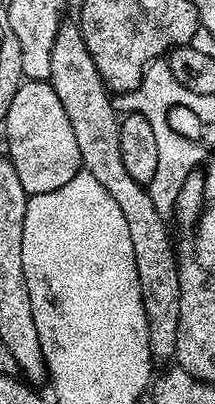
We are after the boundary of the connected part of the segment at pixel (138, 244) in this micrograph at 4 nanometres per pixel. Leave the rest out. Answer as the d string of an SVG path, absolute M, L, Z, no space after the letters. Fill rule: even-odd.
M67 18L60 23L59 33L53 44L53 70L49 81L51 89L61 98L69 122L73 122L73 134L77 134L77 146L81 150L82 167L121 206L125 222L129 222L129 238L133 238L133 254L137 262L137 278L143 291L145 318L149 330L149 350L152 361L170 361L177 346L177 326L181 314L181 282L177 248L171 245L167 233L167 220L153 206L150 191L129 176L121 158L119 137L120 117L113 103L112 93L104 84L97 66L87 49L78 19Z

